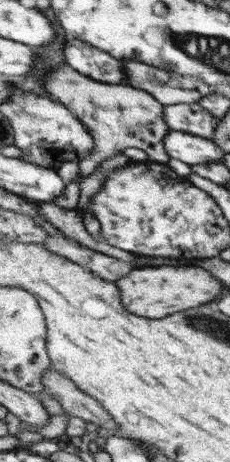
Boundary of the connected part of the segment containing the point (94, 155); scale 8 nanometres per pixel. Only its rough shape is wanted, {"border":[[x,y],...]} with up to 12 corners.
{"border":[[67,62],[42,86],[91,134],[88,177],[135,147],[167,164],[164,107],[129,84],[101,83]]}

